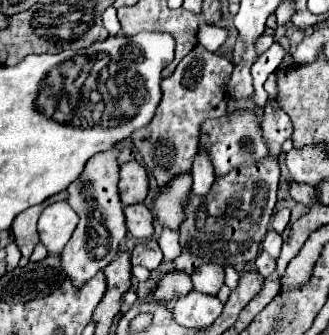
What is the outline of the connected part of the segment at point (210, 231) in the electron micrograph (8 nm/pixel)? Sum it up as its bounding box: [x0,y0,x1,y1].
[173,73,291,273]

